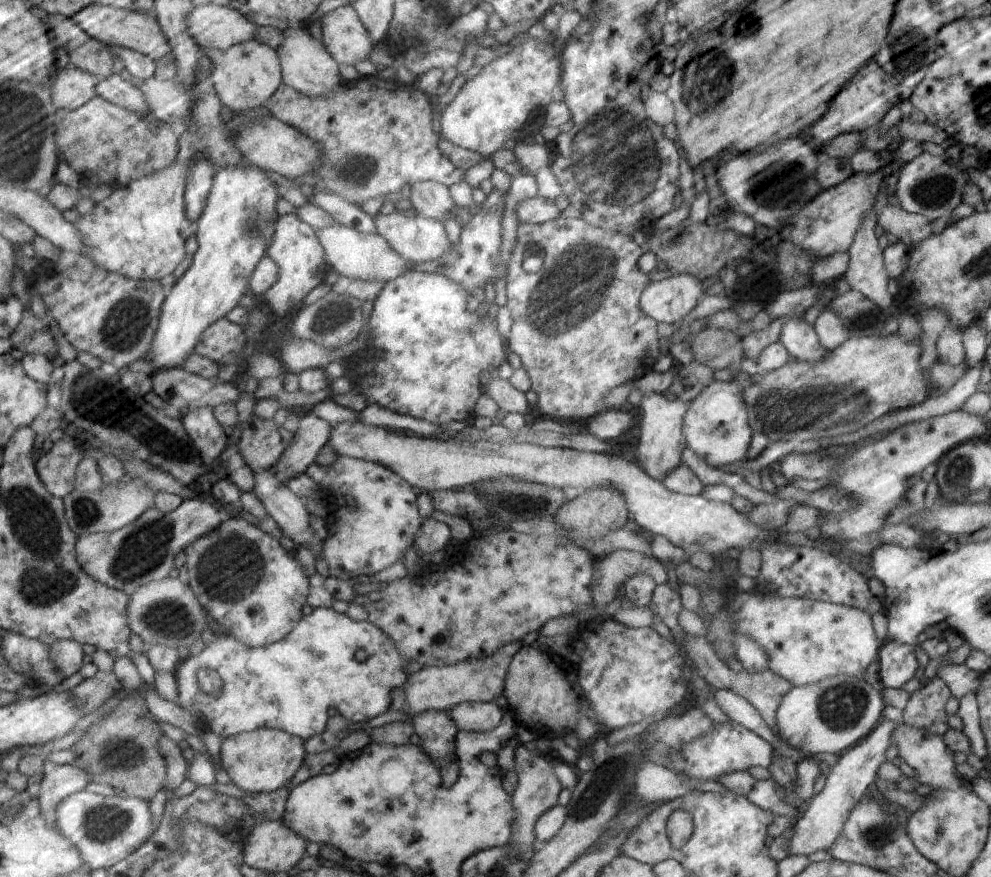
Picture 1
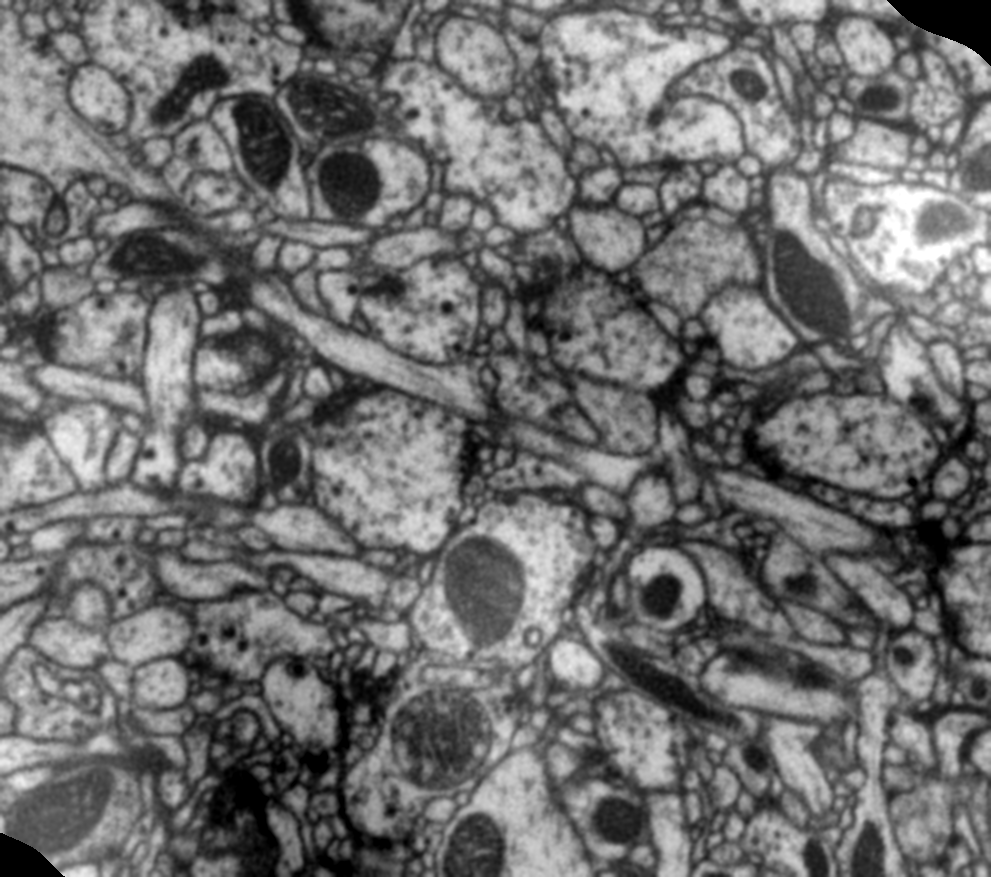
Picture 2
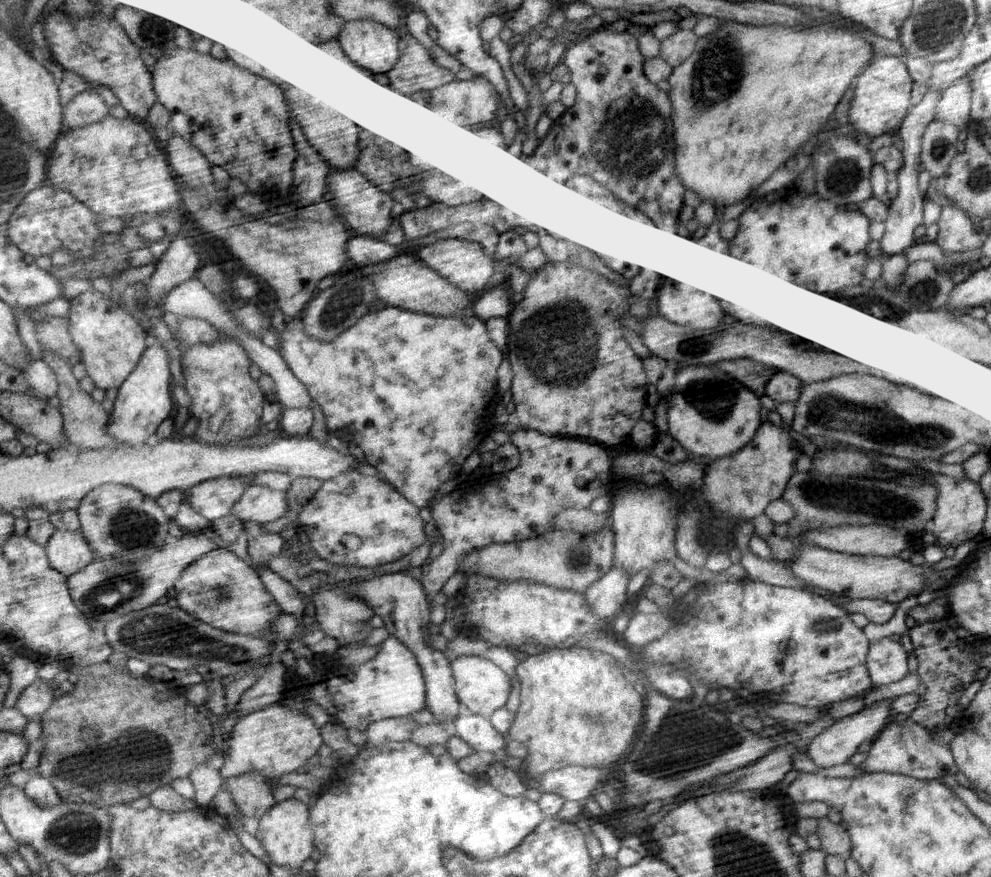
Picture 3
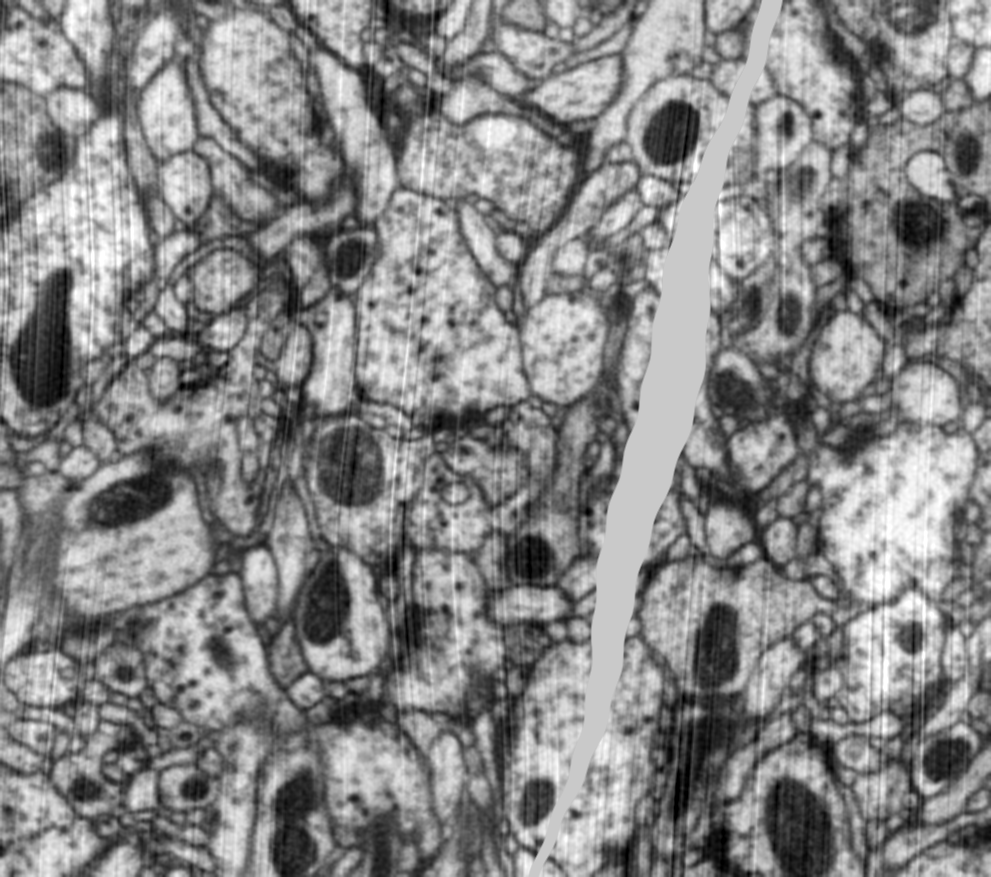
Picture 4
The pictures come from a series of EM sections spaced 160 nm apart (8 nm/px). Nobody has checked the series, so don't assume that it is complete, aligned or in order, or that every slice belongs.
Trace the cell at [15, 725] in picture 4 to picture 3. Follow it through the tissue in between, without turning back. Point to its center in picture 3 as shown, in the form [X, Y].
[939, 142]

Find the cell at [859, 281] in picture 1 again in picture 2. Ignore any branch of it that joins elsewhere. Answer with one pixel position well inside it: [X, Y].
[724, 786]

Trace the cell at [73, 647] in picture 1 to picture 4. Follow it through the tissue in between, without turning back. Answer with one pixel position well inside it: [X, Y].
[921, 108]

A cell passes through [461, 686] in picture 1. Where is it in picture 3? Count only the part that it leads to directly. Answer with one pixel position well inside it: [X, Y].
[482, 684]

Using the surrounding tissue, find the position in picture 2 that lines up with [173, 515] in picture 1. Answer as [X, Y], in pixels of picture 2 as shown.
[269, 196]

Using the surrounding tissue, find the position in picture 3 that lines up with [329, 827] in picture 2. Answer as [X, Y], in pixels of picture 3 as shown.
[582, 4]

